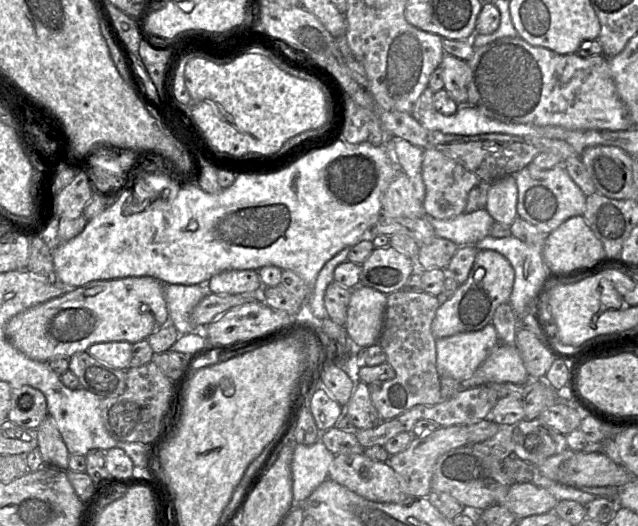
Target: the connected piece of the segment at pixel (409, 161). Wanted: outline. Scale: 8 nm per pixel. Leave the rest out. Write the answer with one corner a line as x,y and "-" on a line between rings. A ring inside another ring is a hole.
394,137
391,140
391,151
398,168
402,170
412,182
415,197
423,202
425,197
425,185
422,178
424,149
413,145
403,138

